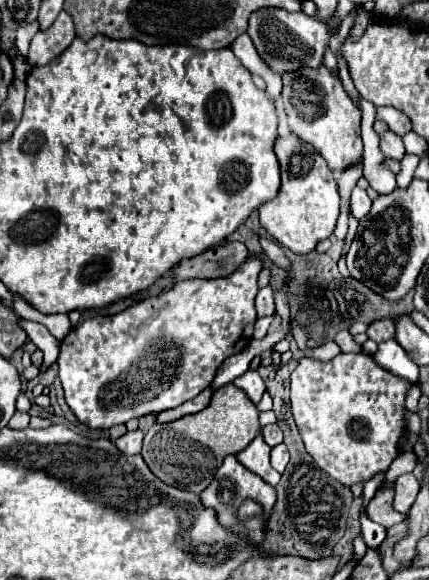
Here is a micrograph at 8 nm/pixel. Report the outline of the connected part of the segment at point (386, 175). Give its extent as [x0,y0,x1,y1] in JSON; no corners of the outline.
[361,98,397,194]

